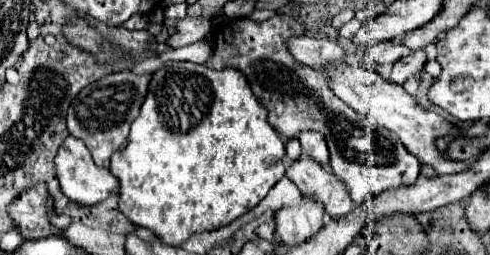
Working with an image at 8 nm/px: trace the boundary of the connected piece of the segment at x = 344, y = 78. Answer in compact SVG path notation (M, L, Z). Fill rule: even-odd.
M324 63L324 67L318 67L318 71L328 79L328 87L332 89L332 93L336 97L340 97L356 113L360 113L360 115L376 121L378 125L390 129L412 155L416 155L422 163L432 165L438 175L462 171L464 167L468 167L474 161L474 159L468 159L468 161L448 161L444 157L444 153L440 153L436 149L434 139L436 137L456 137L454 135L456 129L448 127L446 123L440 123L440 119L438 119L436 113L424 111L420 105L416 105L414 97L410 97L404 91L402 85L388 83L386 79L382 79L380 75L376 75L370 69L350 67L346 63Z

